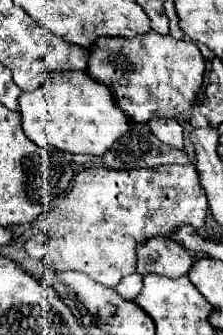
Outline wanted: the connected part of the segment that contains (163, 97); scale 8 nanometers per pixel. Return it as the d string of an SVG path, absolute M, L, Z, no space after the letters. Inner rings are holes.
M149 32L137 38L99 38L91 48L87 74L113 88L117 106L135 124L147 124L151 118L179 118L189 110L203 84L205 60L195 44L173 40ZM157 114L157 116L155 116Z

